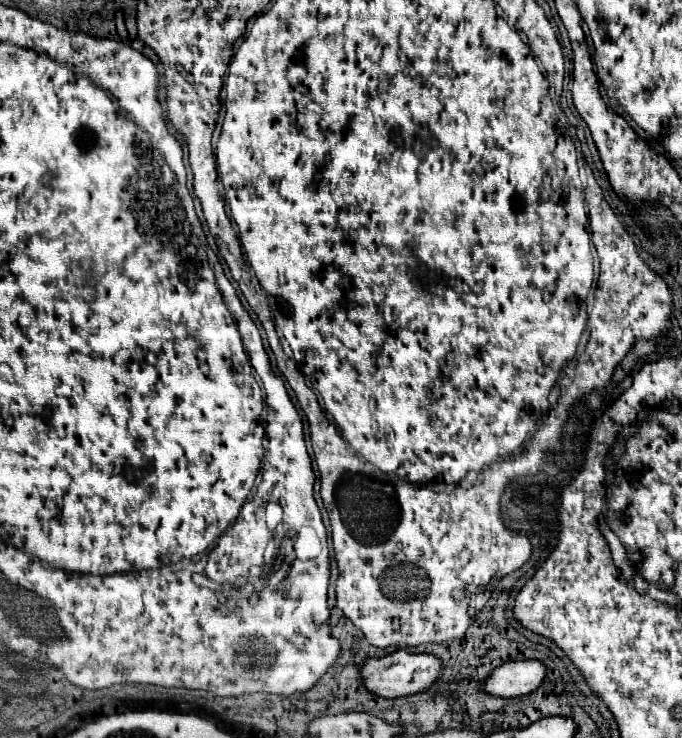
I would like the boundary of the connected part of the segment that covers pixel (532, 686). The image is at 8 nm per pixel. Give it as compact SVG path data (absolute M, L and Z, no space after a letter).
M516 660L496 668L486 680L484 690L494 696L522 696L542 686L546 678L546 666L540 660Z

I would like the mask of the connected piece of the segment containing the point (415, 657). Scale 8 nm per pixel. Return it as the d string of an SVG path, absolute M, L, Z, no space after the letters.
M396 650L394 654L388 654L380 660L366 660L362 666L362 680L370 692L384 698L398 698L432 688L438 682L442 668L442 660L434 654L410 654L406 650Z

